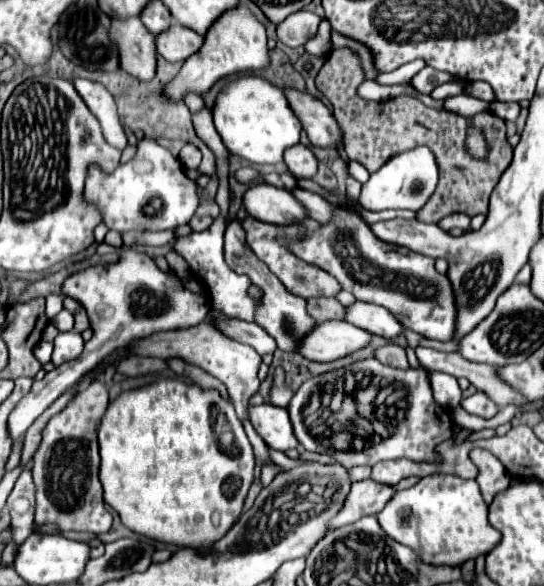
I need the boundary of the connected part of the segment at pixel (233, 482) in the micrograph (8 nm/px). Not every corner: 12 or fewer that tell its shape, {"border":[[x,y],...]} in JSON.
{"border":[[179,379],[101,419],[105,503],[201,553],[239,519],[253,447]]}

